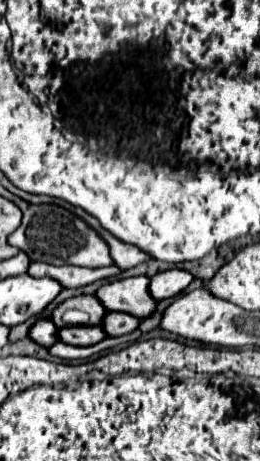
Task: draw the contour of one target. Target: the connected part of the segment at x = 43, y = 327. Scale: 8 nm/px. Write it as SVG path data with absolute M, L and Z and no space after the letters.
M40 319L36 321L36 325L30 329L30 337L44 345L44 347L52 347L54 343L58 343L58 327L50 321L50 319Z

